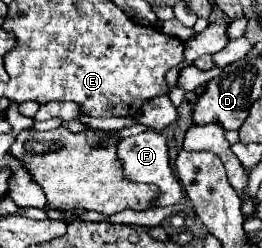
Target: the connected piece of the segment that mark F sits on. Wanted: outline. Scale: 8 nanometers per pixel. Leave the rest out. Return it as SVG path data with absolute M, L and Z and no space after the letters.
M146 129L140 135L134 137L126 137L122 141L118 141L116 147L118 153L118 161L122 165L122 173L124 179L128 181L140 181L140 183L150 183L158 187L158 197L152 199L152 207L168 207L168 205L178 205L182 199L186 199L184 193L184 185L182 181L174 175L172 167L170 167L170 159L168 159L168 145L166 145L166 137L160 131L154 129Z

